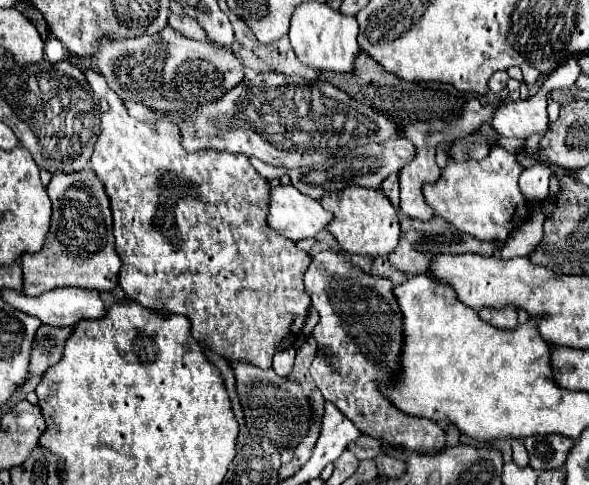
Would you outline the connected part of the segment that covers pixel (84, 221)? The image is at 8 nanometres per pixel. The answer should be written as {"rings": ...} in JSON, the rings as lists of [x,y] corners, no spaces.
{"rings":[[[88,170],[76,174],[54,174],[48,184],[52,200],[52,222],[42,250],[22,256],[24,294],[40,296],[60,286],[92,288],[110,292],[118,286],[120,256],[112,234],[112,210],[106,186]]]}

